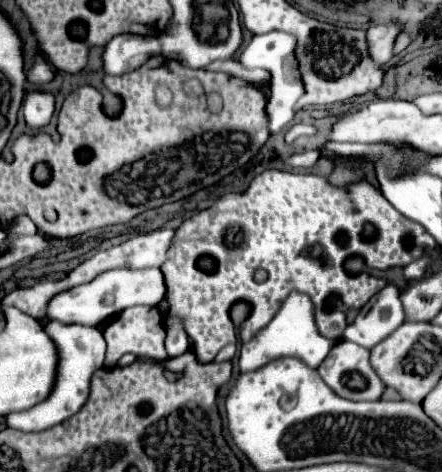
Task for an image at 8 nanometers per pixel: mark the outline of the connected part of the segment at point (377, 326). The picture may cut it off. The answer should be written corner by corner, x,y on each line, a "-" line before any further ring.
387,284
361,308
355,322
345,328
343,338
365,348
373,348
385,340
399,324
403,324
403,320
405,312
399,302
397,286

